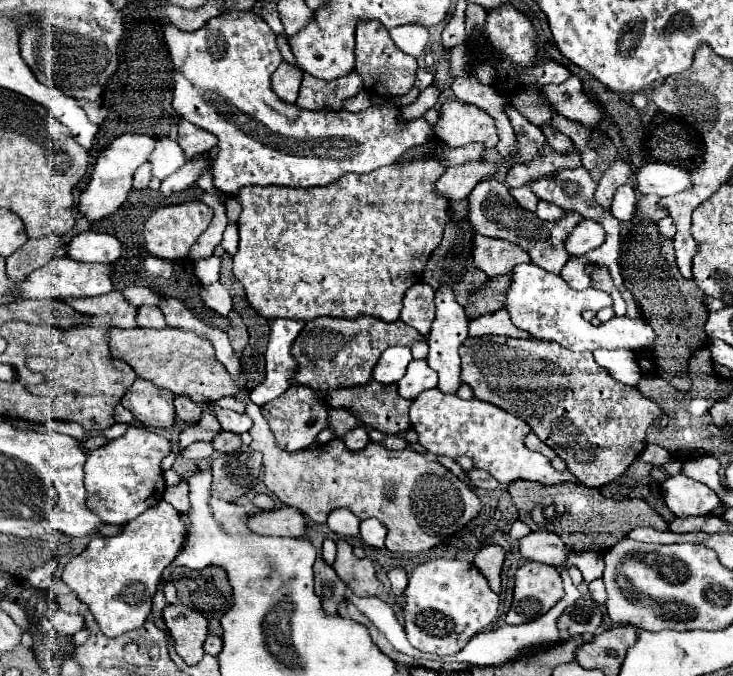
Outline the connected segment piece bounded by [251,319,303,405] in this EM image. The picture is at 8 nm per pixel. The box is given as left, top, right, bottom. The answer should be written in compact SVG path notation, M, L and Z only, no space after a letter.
M271 319L271 335L265 357L265 381L251 391L251 399L257 405L265 405L283 393L283 383L289 383L295 359L291 357L291 343L301 331L303 323L295 319Z

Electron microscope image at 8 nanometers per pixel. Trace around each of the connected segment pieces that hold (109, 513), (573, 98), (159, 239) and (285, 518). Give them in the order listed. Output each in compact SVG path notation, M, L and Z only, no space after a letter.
M131 423L127 433L107 441L99 449L87 451L85 461L85 489L87 489L87 507L105 523L125 525L145 509L153 507L163 499L165 479L161 461L171 453L169 439L147 431L139 423Z
M571 75L561 85L543 87L543 95L555 107L555 111L565 115L567 119L583 123L585 127L597 125L603 117L601 109L595 103L591 103L587 99L587 95L583 93L583 85L581 85L579 75Z
M191 201L191 203L181 203L181 205L159 207L145 221L145 231L143 231L145 245L155 257L161 257L161 259L167 259L167 261L185 259L187 251L197 241L197 237L207 229L211 219L213 219L213 209L209 205L205 205L203 201Z
M281 507L273 511L259 511L249 515L247 525L257 535L279 535L279 537L303 537L305 519L293 507Z

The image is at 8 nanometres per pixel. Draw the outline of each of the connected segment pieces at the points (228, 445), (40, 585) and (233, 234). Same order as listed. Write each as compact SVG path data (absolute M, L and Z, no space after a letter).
M223 431L213 439L213 449L221 453L235 453L239 447L241 447L241 437L237 433Z
M49 561L49 563L45 563L43 567L33 569L33 571L27 575L27 579L29 579L29 583L31 583L33 587L37 587L37 589L51 589L53 583L55 583L55 581L53 581L55 571L57 571L57 561Z
M229 223L224 232L221 245L229 255L235 255L237 253L237 247L239 247L239 235L237 223Z

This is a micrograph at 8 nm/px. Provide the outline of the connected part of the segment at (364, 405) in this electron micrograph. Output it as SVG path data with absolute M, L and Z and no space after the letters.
M371 379L371 383L361 385L361 387L329 391L327 405L331 405L331 407L349 407L361 419L361 423L365 423L365 425L369 425L369 427L373 427L373 429L377 429L381 433L387 433L387 435L397 435L397 433L401 433L401 431L411 427L411 421L409 421L411 401L403 399L397 393L395 383L383 385L383 383L377 383L375 379Z

